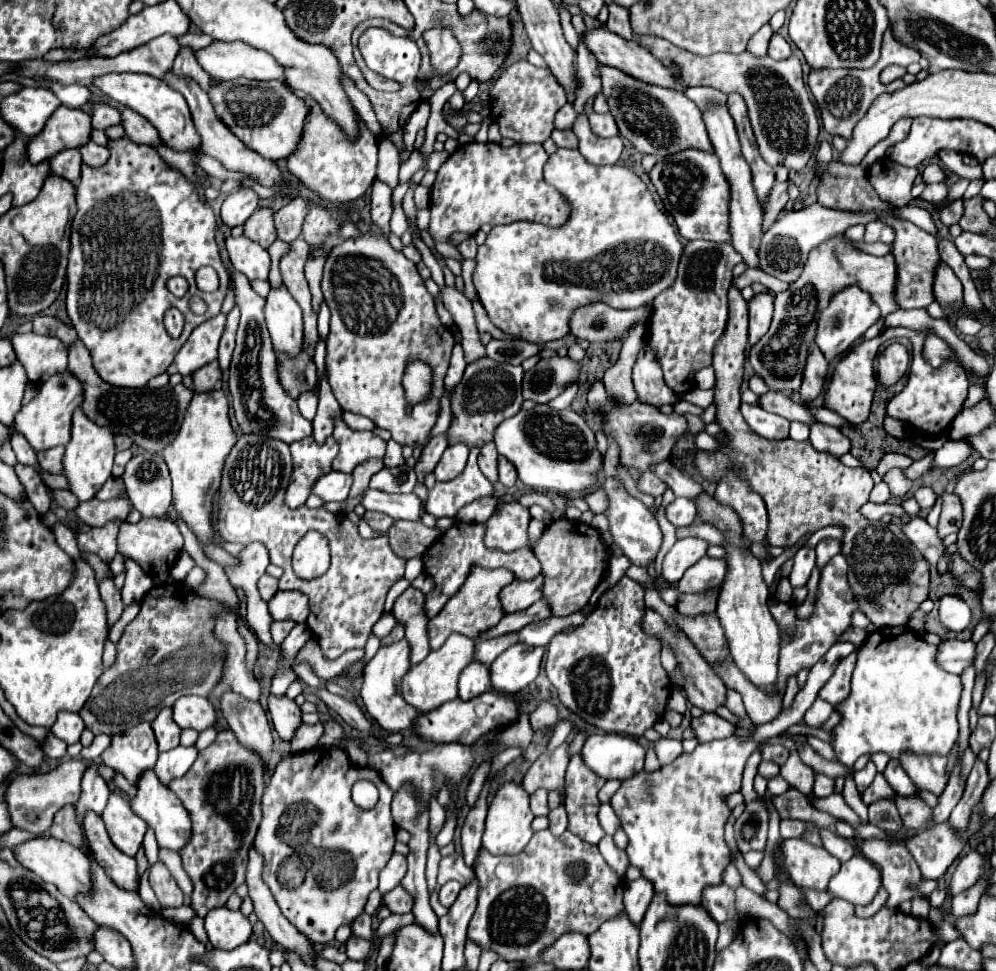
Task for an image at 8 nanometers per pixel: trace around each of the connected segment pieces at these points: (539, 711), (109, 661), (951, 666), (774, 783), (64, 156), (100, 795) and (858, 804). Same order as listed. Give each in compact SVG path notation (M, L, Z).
M544 700L530 715L530 724L534 732L545 726L555 725L559 719L558 710L551 702Z
M108 639L108 641L106 641L105 643L104 653L103 653L104 667L105 668L111 667L116 660L116 656L117 656L116 646L114 643L110 641L110 639Z
M946 639L938 647L938 665L954 675L962 675L968 665L976 659L976 645L974 641L956 641Z
M778 775L770 780L767 783L767 793L770 795L780 795L785 793L790 788L790 785Z
M66 149L66 151L56 153L54 157L50 157L48 165L54 175L60 175L72 183L78 183L80 167L82 167L82 157L80 157L78 149Z
M92 765L82 777L82 797L76 805L78 823L82 823L82 817L86 811L96 811L100 815L102 809L106 807L108 795L110 795L110 787L106 779L98 773L98 767Z
M848 774L845 777L844 789L842 792L844 800L851 809L859 816L862 824L868 823L868 806L861 800L856 784L853 779L853 774Z

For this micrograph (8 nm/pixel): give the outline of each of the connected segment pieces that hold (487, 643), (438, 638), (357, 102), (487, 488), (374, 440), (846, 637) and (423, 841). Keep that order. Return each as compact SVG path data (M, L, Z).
M510 633L510 635L502 635L496 639L482 639L476 641L476 649L474 649L474 661L480 661L484 665L492 665L494 659L504 653L508 647L512 647L514 643L518 643L518 635Z
M474 567L470 571L470 577L464 581L464 585L454 593L454 597L448 599L448 603L442 607L442 611L428 619L428 639L430 649L440 649L444 641L450 637L450 633L460 633L468 639L480 639L488 629L498 625L504 611L498 601L498 593L514 581L514 575L508 569L482 569Z
M342 75L340 81L342 81L342 87L344 87L346 95L350 97L350 101L352 101L356 113L366 121L366 125L370 127L370 131L374 131L374 133L380 137L380 123L378 123L378 119L376 119L376 115L374 115L374 109L372 109L372 105L370 105L370 99L354 85L354 81L352 81L348 75Z
M480 447L470 449L466 469L456 479L434 483L426 499L428 513L432 513L434 517L456 517L456 513L464 505L472 503L474 499L494 493L492 483L486 481L486 477L478 469L478 463L476 463L478 453L480 453Z
M342 417L334 421L332 437L340 445L340 453L332 463L332 469L336 471L350 473L356 465L370 457L382 459L386 451L386 441L382 437L374 435L372 431L354 431L342 421Z
M850 627L850 629L840 637L840 641L854 641L856 645L862 645L862 643L866 641L866 631L856 629L856 627Z
M408 785L402 787L394 793L394 801L392 801L392 817L396 827L402 827L406 831L412 833L412 839L408 843L410 847L410 855L408 855L408 873L402 879L402 887L412 893L414 897L414 915L416 915L416 923L422 925L426 931L438 931L438 917L432 911L430 903L428 903L428 889L426 889L426 877L424 877L424 867L426 867L426 851L429 848L429 809L424 803L418 801L412 795L412 789Z

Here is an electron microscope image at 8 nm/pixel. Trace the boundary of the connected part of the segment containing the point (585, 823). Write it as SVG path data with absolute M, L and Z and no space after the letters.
M580 753L572 755L566 771L564 801L564 807L568 811L568 831L594 845L598 845L598 841L604 837L604 829L598 821L598 791L604 783L606 779L598 777L584 765Z

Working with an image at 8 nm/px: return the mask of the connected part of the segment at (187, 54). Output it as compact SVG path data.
M180 47L178 57L174 59L174 67L172 69L178 75L188 75L194 81L198 81L198 85L202 85L204 91L208 91L210 85L212 85L210 75L198 65L198 59L194 55L194 49L190 49L190 47Z

